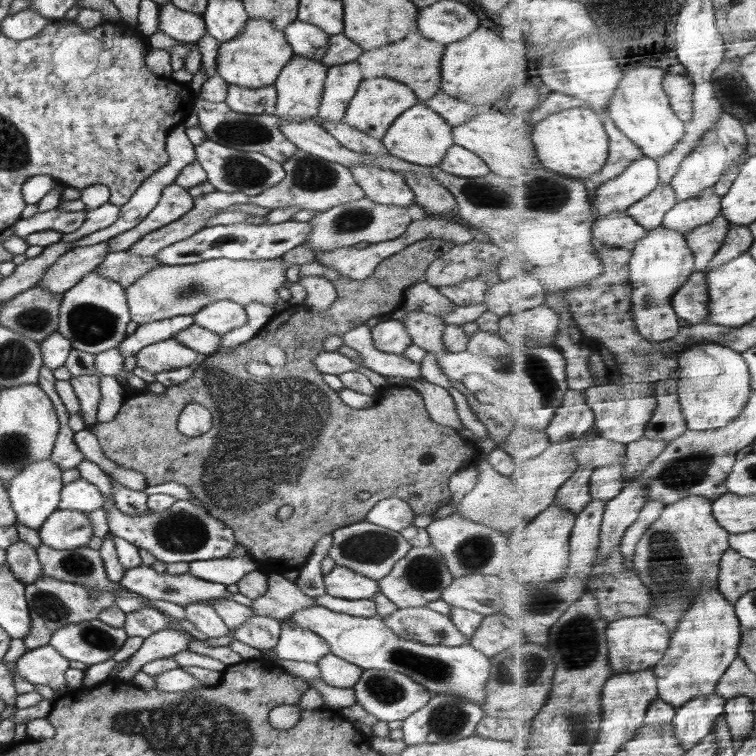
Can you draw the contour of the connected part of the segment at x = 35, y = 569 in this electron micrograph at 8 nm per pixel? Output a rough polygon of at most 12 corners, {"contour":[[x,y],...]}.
{"contour":[[18,540],[5,551],[22,584],[43,574],[37,550]]}

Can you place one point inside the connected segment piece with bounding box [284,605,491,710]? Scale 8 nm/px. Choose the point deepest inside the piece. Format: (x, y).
(462, 671)

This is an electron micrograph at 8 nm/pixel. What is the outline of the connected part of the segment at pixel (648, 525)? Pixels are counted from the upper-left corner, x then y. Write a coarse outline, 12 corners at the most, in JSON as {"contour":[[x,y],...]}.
{"contour":[[661,500],[646,503],[627,530],[622,548],[635,570],[635,551],[643,536],[665,514]]}

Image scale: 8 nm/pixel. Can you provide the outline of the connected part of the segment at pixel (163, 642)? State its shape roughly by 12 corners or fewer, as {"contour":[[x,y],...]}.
{"contour":[[182,630],[151,634],[115,679],[129,682],[157,658],[173,657],[196,639]]}

